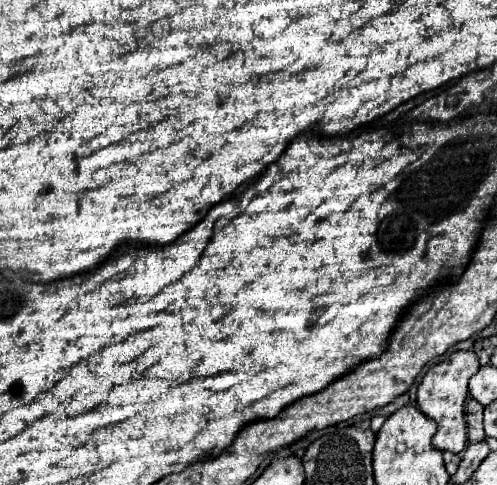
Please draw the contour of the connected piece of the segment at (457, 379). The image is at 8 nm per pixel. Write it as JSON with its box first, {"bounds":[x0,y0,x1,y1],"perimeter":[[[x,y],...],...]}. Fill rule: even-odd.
{"bounds":[418,352,480,454],"perimeter":[[[454,352],[450,360],[436,364],[428,370],[422,384],[418,386],[418,410],[432,418],[438,424],[438,432],[432,438],[432,446],[436,446],[442,452],[454,452],[460,454],[466,448],[466,420],[464,420],[464,406],[468,398],[468,380],[478,372],[480,362],[474,352]]]}

